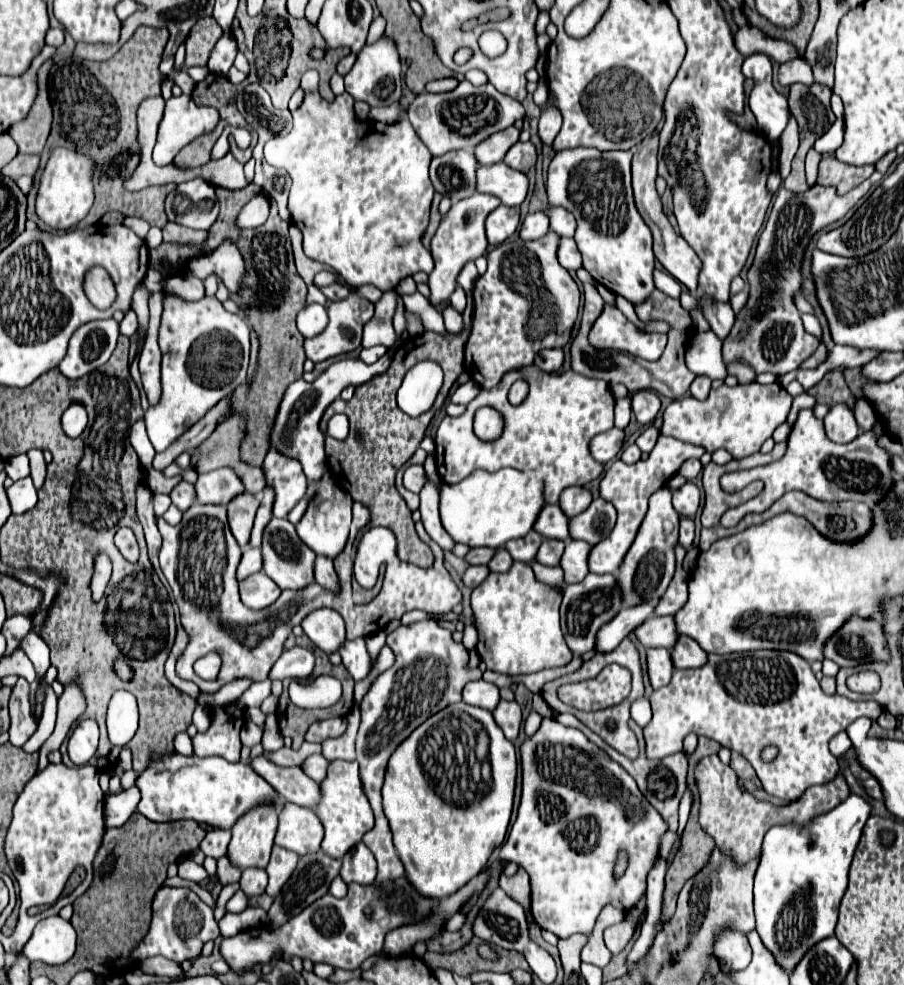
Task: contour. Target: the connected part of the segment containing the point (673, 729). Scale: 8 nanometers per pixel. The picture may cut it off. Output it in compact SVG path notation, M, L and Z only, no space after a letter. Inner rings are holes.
M757 650L749 654L709 654L709 662L695 670L677 670L669 682L669 686L655 690L651 694L653 718L643 728L647 742L649 758L665 758L669 754L683 750L683 738L687 734L697 734L719 742L721 746L743 754L751 766L755 768L763 790L779 800L791 802L797 800L809 786L825 784L835 778L839 764L837 758L829 752L827 742L831 736L845 730L851 722L861 716L877 720L881 716L881 706L877 702L853 702L839 694L825 694L819 686L819 680L811 672L811 666L797 658L797 654L777 652L777 650ZM767 746L775 746L779 752L775 760L763 762L761 752Z

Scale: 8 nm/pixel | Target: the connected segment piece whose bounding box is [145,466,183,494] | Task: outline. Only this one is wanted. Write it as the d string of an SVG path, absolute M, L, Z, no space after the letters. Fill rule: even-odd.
M145 468L146 483L153 494L169 494L183 478L181 476L173 476L166 478L162 471L151 468Z

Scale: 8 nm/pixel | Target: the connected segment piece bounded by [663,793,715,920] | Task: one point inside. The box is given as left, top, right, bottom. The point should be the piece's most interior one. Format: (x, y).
(696, 847)

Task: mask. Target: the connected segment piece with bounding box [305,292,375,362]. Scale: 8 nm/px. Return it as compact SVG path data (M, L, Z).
M357 292L349 294L349 298L339 300L339 302L331 302L327 308L329 314L329 326L325 328L325 334L319 334L317 338L305 338L305 354L307 358L311 358L313 362L321 362L339 354L347 354L353 352L357 348L361 348L361 336L363 336L363 326L367 320L371 320L373 316L373 302L369 302L367 298L359 296Z

